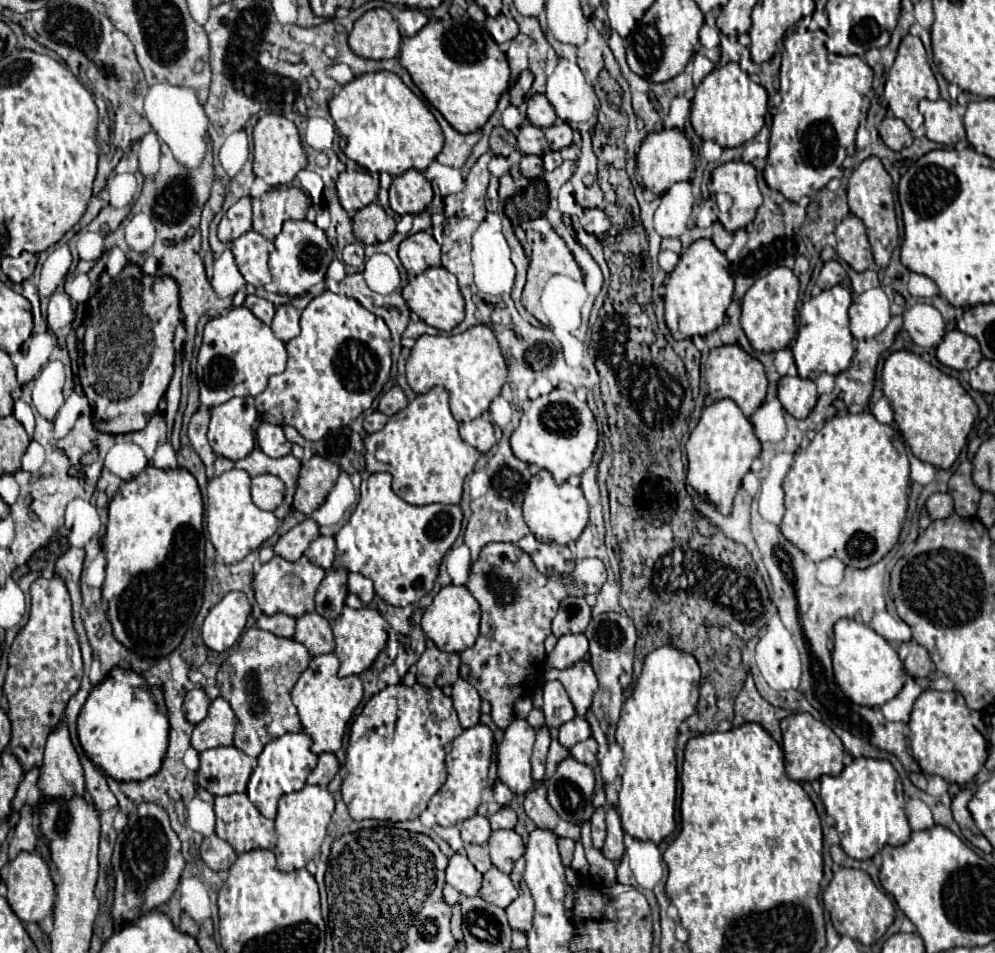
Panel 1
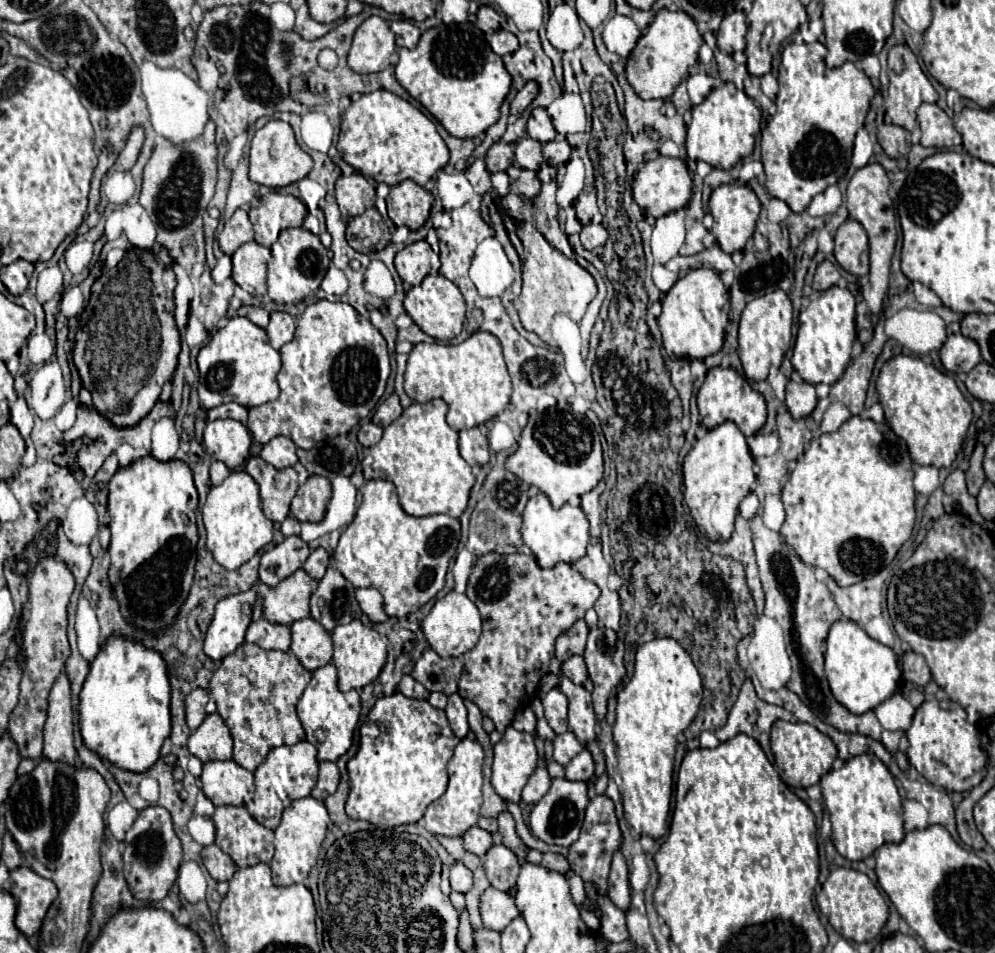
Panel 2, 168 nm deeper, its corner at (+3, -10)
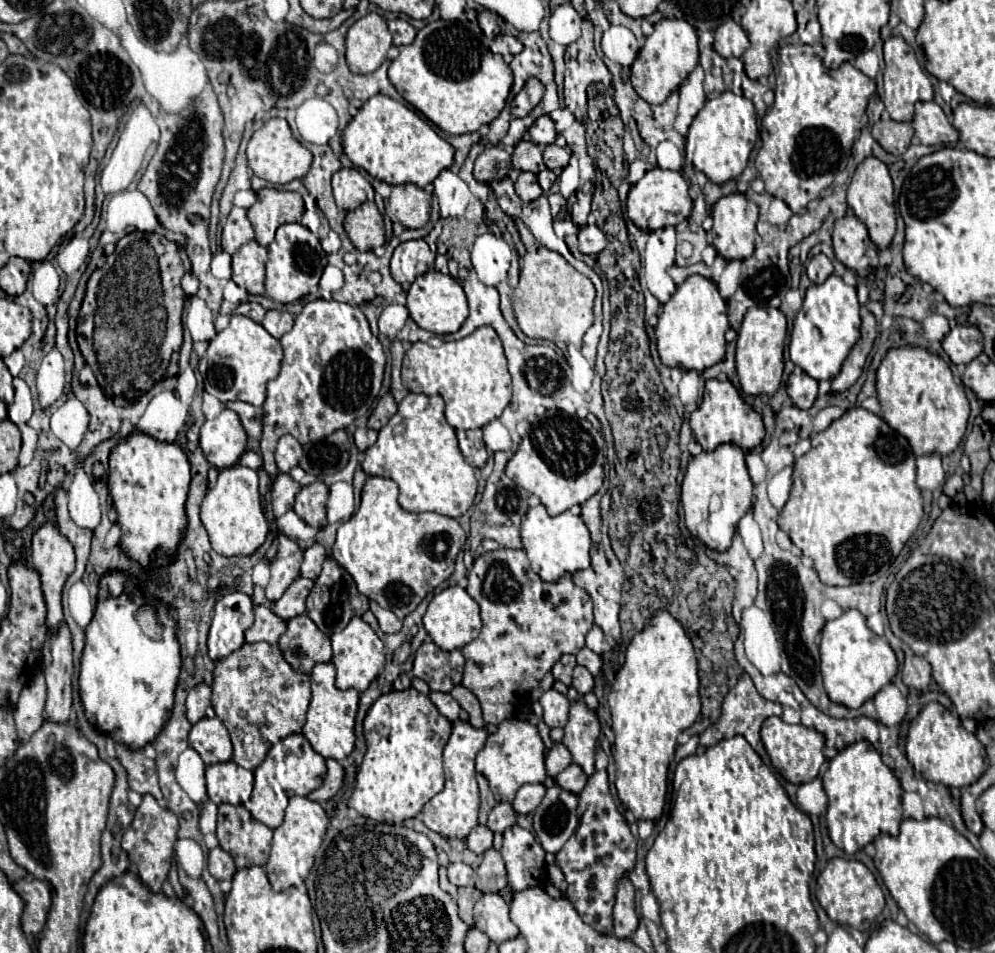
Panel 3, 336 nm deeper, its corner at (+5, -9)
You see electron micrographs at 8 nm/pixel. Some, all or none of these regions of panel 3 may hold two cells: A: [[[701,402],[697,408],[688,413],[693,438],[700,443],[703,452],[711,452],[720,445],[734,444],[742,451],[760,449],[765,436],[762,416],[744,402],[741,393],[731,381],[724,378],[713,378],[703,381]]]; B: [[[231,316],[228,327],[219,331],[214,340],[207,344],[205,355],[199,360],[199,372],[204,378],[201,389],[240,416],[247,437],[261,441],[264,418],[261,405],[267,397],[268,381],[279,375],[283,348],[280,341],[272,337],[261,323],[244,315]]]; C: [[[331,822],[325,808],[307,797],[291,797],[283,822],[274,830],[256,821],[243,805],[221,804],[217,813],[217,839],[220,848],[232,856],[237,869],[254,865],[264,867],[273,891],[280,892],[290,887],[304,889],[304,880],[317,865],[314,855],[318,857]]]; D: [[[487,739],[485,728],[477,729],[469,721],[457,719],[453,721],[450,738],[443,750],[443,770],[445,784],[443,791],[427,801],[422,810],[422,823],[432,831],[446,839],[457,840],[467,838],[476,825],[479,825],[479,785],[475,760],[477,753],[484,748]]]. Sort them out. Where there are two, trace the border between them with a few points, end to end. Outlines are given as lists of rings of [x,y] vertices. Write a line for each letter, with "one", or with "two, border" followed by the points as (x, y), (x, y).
A: one
B: two, border (224, 404), (233, 400), (242, 400), (260, 406)
C: two, border (273, 830), (270, 850), (264, 867)
D: one

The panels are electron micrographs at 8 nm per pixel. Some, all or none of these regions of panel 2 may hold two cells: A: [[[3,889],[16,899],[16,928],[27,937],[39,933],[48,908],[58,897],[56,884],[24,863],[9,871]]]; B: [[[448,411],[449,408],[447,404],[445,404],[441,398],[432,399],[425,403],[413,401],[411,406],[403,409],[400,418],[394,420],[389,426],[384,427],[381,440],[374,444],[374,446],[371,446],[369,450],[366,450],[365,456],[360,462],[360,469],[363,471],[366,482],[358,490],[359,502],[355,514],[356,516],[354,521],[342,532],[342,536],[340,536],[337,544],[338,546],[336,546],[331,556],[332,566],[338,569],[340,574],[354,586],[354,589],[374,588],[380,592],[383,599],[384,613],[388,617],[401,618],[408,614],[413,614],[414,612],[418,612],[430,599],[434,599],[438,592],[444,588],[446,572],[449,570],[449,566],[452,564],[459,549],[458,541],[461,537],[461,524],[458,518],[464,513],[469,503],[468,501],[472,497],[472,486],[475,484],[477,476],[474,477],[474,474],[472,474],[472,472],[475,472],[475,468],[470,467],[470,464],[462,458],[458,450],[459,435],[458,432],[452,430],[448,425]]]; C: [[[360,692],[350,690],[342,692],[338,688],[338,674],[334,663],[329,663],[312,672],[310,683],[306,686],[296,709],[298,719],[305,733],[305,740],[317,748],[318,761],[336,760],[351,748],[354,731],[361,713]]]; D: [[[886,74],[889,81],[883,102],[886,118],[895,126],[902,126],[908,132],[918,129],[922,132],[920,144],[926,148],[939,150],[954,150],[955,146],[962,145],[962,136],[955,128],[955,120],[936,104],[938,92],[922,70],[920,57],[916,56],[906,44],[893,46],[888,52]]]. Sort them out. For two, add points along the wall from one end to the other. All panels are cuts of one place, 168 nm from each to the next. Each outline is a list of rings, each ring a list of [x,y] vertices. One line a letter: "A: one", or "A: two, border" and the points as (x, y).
A: one
B: two, border (366, 481), (387, 479), (396, 490), (399, 505), (410, 515), (445, 513), (457, 518)
C: one
D: two, border (935, 103), (924, 102), (916, 110), (916, 121), (919, 127)

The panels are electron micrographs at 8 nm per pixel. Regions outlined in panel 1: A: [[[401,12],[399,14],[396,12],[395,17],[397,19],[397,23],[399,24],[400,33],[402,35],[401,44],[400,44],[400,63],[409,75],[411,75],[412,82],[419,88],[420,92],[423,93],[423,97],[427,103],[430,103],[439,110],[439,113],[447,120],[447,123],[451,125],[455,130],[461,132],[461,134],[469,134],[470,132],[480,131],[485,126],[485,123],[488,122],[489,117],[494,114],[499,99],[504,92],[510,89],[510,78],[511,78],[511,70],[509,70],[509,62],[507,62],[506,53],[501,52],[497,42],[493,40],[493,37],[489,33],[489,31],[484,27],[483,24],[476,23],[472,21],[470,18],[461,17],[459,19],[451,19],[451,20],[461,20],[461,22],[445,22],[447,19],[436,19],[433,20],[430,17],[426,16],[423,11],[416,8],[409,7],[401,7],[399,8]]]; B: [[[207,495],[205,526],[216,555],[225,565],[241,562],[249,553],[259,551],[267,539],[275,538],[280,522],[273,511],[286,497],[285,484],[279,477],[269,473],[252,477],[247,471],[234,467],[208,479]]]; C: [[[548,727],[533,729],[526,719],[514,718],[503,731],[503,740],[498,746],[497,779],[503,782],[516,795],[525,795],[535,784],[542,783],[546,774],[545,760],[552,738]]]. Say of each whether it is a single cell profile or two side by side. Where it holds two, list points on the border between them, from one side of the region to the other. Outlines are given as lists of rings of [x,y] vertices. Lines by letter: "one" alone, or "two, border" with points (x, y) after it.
A: two, border (432, 19), (413, 35), (402, 37)
B: two, border (252, 477), (250, 484), (252, 501), (262, 509), (272, 511)
C: two, border (536, 730), (529, 761), (530, 775), (535, 783)

